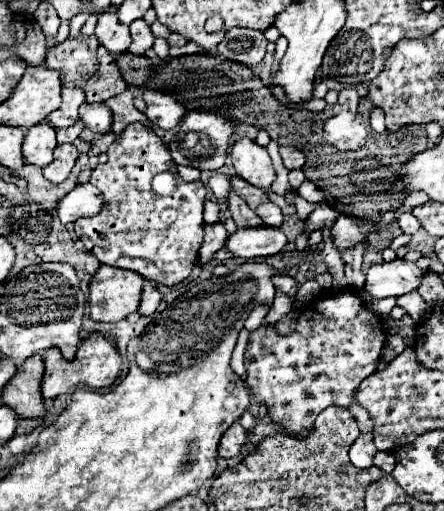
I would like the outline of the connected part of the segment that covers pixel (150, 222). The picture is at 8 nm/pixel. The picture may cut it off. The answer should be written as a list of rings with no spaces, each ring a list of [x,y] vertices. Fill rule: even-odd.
[[[130,123],[110,145],[108,161],[92,171],[90,183],[102,191],[104,205],[98,215],[80,217],[74,223],[74,231],[100,263],[132,269],[168,287],[192,273],[204,237],[202,205],[206,189],[202,181],[184,181],[178,177],[176,163],[154,129]],[[162,171],[170,171],[176,177],[176,189],[168,197],[156,195],[150,187],[152,177]]]

